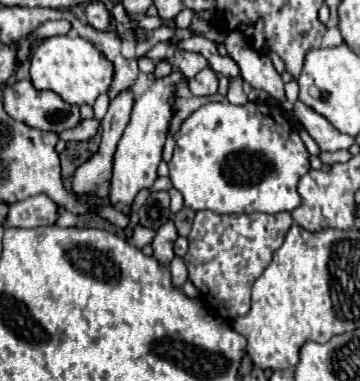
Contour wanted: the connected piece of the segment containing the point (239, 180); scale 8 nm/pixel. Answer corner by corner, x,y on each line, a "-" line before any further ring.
217,101
217,103
207,103
203,107
199,107
197,111
193,111
183,123
181,129
175,135
175,153
169,161
169,179
173,181
173,187
181,191
183,199
185,199
185,207
193,209
193,211
201,211
201,209
209,209
215,213
233,213
233,215
241,215
241,213
279,213
279,211
293,211
299,203
301,203
301,195
297,193
297,181
309,171
309,153
303,145
303,141
299,139
293,123
283,115
281,105
273,103
273,101
249,101
245,105
231,105
227,101

